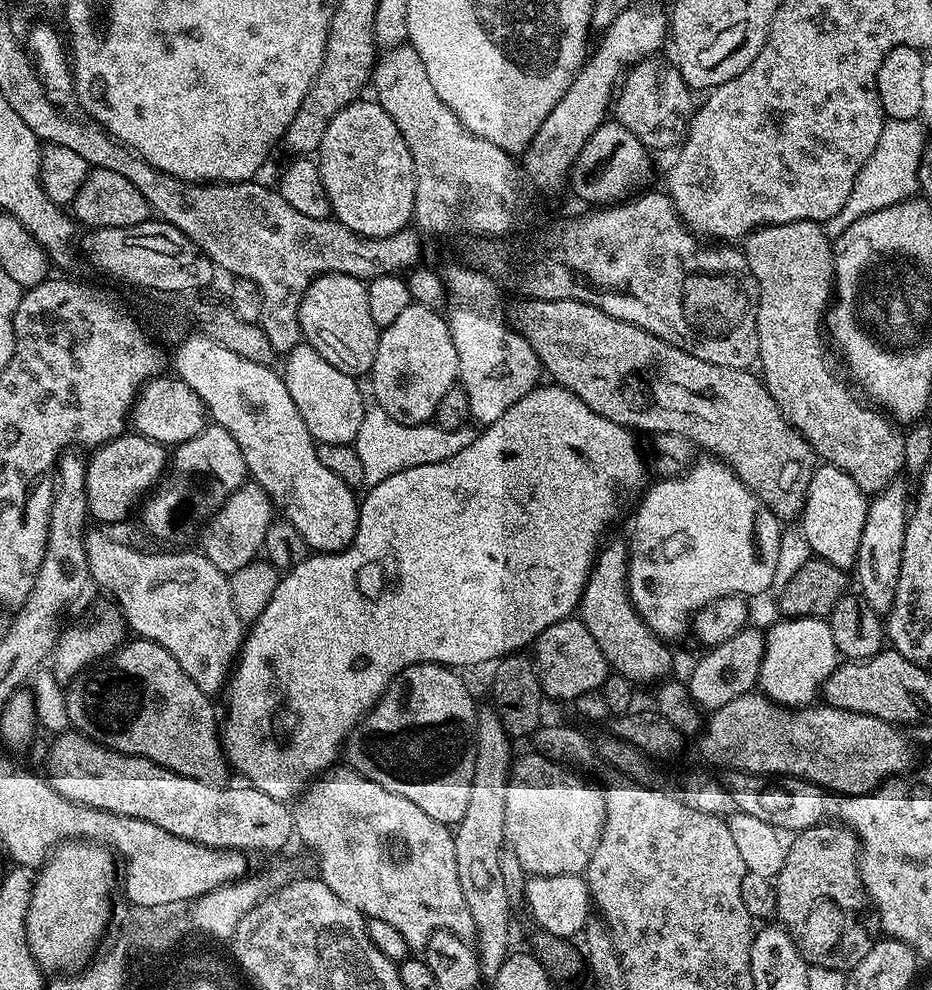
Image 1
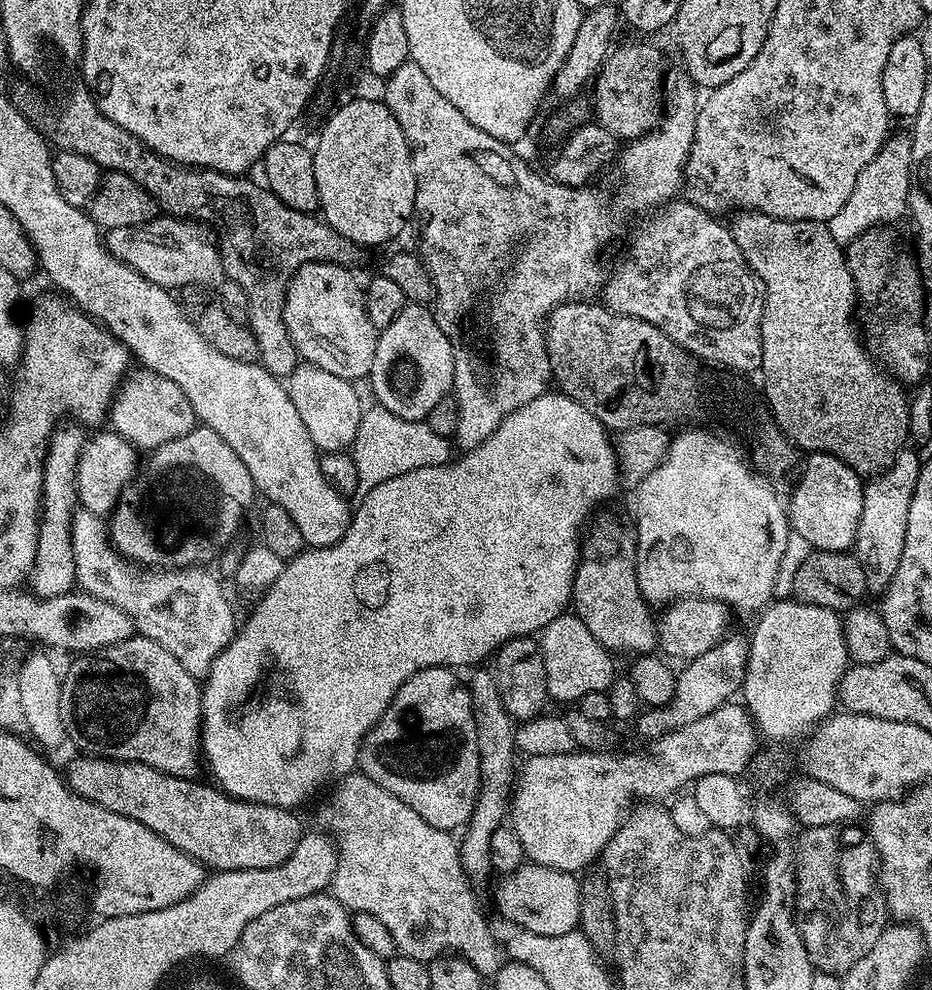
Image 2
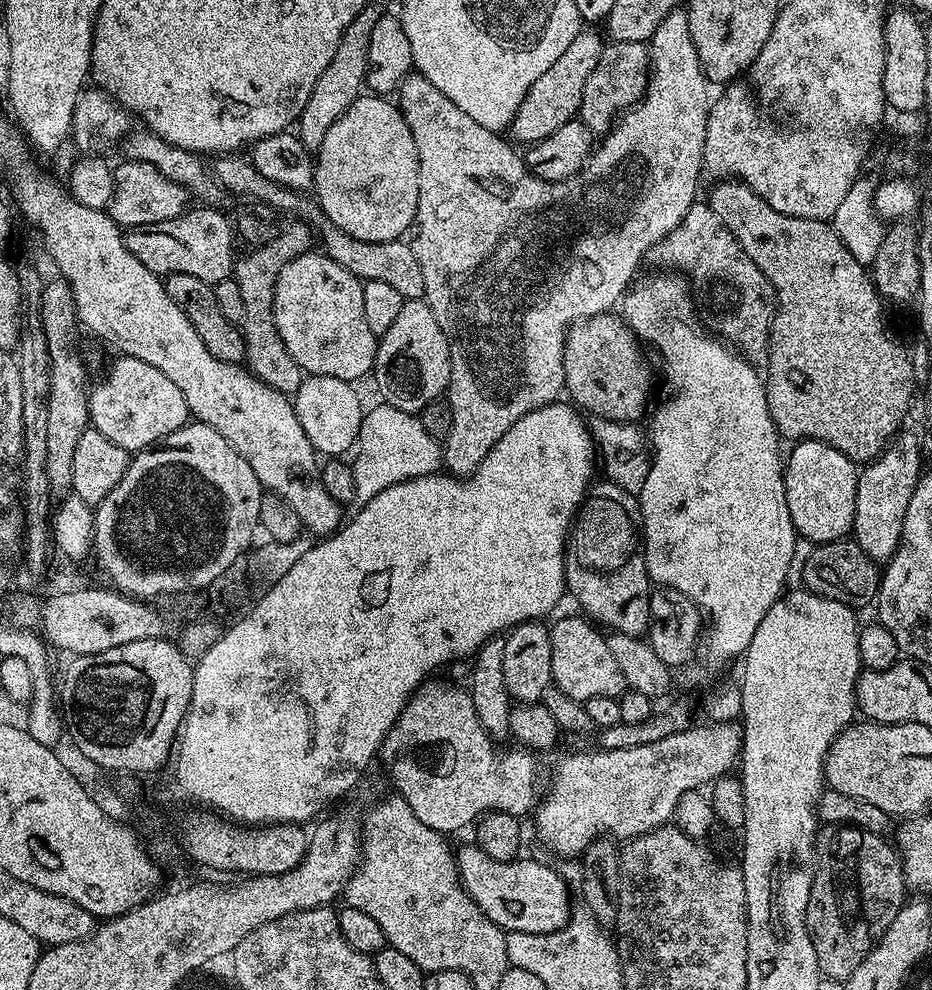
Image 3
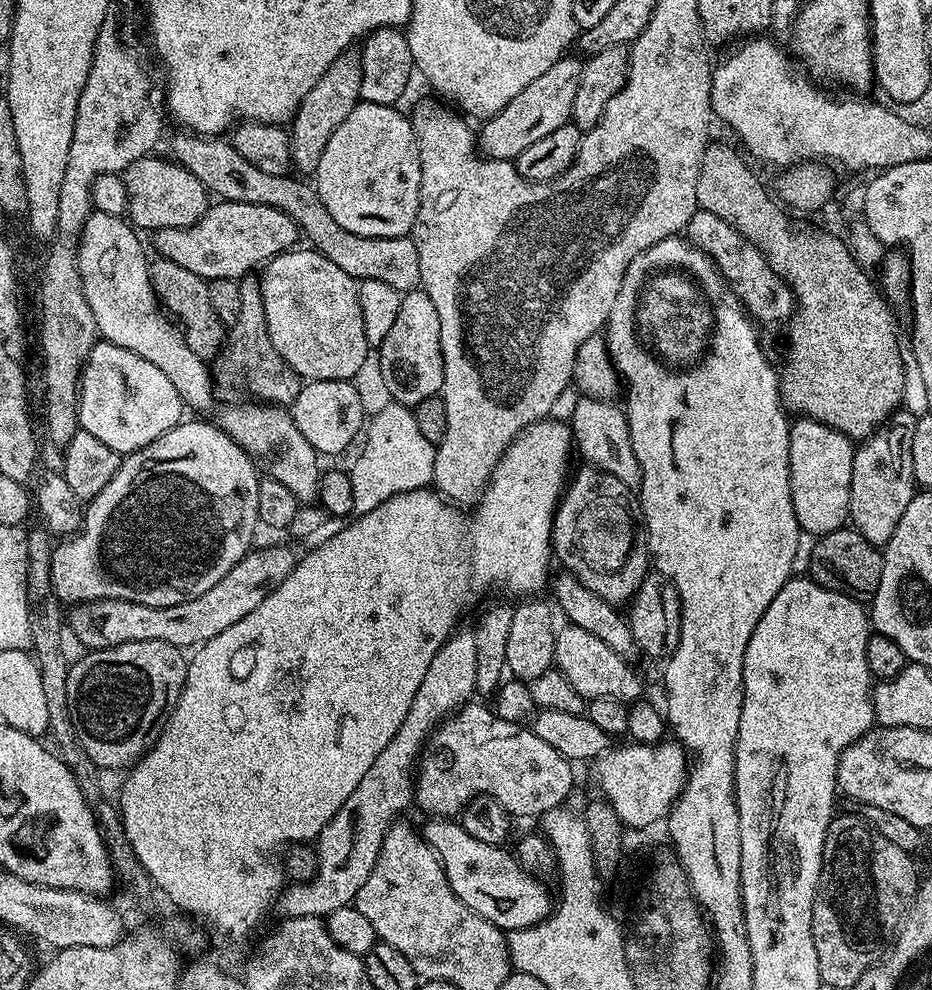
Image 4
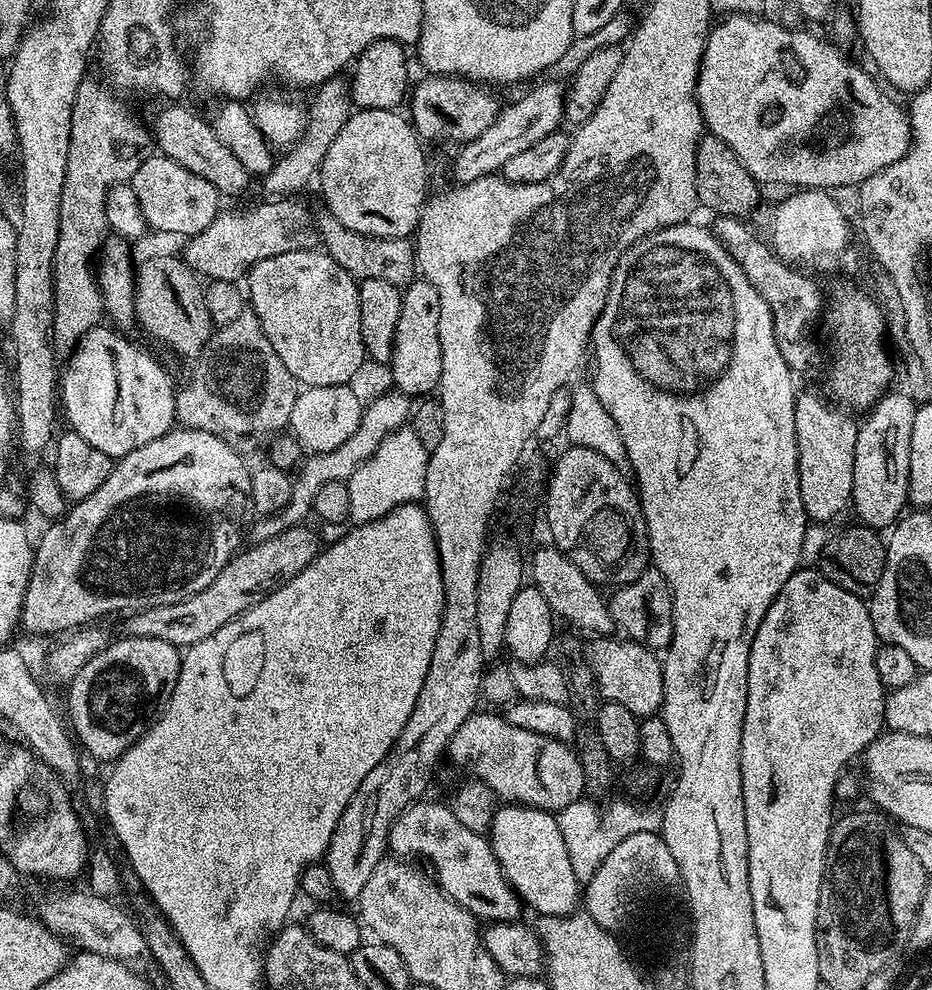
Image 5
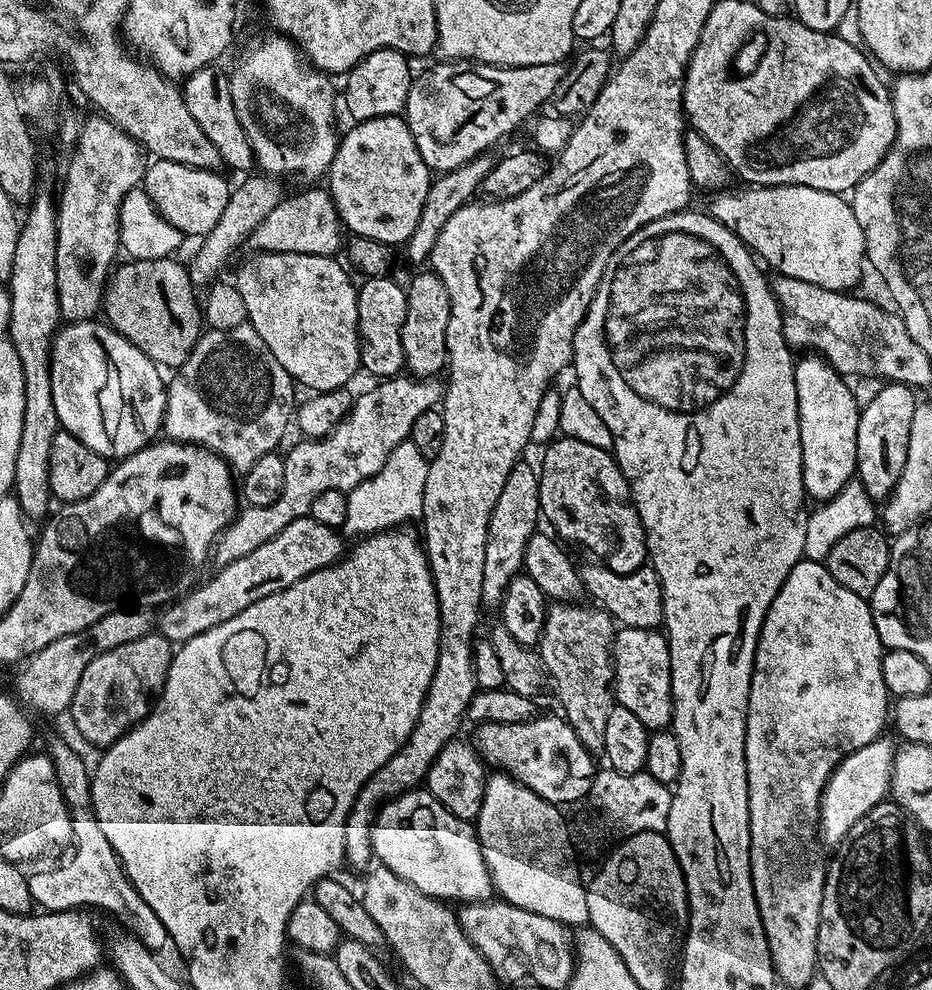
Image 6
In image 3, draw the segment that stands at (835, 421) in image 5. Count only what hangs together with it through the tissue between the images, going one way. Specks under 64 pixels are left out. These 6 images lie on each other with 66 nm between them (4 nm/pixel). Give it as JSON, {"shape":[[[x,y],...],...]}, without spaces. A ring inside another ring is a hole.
{"shape":[[[797,440],[791,445],[791,448],[792,453],[789,456],[787,453],[782,471],[786,490],[786,506],[790,510],[790,522],[794,522],[797,537],[813,545],[845,539],[851,533],[854,522],[857,465],[850,458],[846,458],[842,450],[834,450],[834,446],[821,440]]]}

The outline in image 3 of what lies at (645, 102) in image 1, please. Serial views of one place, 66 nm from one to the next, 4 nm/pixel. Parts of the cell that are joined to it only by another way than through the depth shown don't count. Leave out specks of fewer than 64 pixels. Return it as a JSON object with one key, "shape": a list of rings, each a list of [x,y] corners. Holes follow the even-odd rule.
{"shape":[[[612,40],[605,43],[602,54],[598,58],[598,66],[590,73],[590,82],[582,89],[582,102],[578,119],[593,134],[607,134],[618,114],[637,104],[648,90],[648,45],[638,42],[618,42]]]}

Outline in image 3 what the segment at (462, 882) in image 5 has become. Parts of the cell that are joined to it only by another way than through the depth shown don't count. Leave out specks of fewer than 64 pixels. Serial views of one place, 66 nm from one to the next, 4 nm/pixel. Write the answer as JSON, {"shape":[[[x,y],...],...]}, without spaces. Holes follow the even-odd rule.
{"shape":[[[472,842],[465,848],[457,847],[454,855],[460,881],[470,898],[505,933],[548,934],[564,925],[574,911],[574,903],[568,897],[570,885],[555,867],[525,858],[495,860]]]}

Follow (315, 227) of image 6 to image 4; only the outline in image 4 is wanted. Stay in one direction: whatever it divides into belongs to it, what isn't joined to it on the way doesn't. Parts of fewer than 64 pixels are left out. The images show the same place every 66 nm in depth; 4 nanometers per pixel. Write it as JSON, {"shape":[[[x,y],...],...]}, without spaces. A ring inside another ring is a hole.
{"shape":[[[225,200],[213,203],[193,225],[162,229],[154,238],[160,251],[157,253],[163,259],[178,262],[178,266],[191,270],[207,282],[218,278],[240,280],[275,256],[293,251],[297,247],[296,239],[301,236],[294,218],[274,206]]]}

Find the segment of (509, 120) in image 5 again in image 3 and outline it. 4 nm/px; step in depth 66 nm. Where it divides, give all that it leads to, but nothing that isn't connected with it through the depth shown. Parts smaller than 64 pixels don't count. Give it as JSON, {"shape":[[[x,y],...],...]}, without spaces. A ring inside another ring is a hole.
{"shape":[[[581,30],[574,42],[566,46],[558,62],[554,62],[554,66],[550,66],[550,70],[546,70],[546,74],[542,74],[542,78],[538,78],[534,86],[530,86],[510,125],[510,133],[512,132],[513,136],[511,139],[517,145],[531,146],[538,143],[542,138],[554,134],[558,126],[570,122],[579,113],[582,89],[586,87],[586,82],[590,82],[590,73],[593,72],[594,66],[598,66],[598,58],[606,43],[605,37],[601,36],[596,32]]]}

